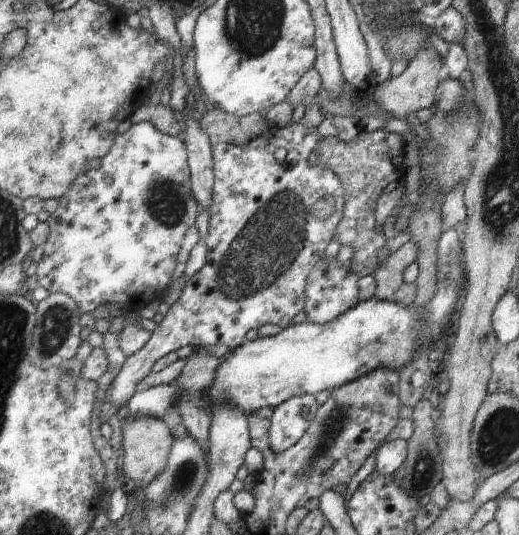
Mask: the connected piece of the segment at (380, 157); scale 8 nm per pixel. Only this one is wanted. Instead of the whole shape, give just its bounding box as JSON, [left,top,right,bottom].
[307,128,411,279]

